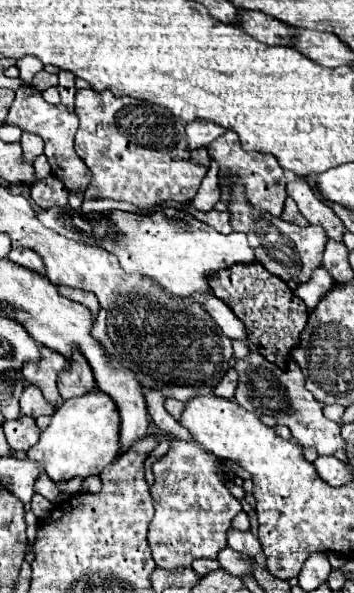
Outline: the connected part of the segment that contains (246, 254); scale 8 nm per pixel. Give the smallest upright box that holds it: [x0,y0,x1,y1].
[35,206,255,298]

